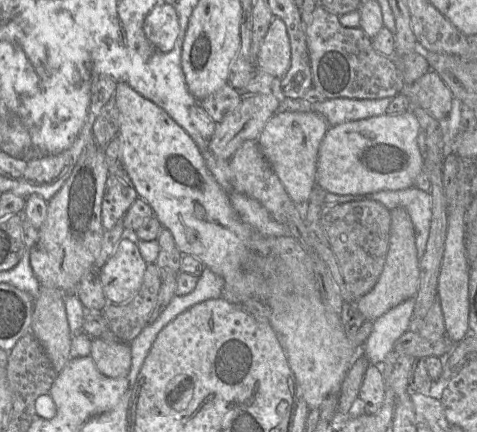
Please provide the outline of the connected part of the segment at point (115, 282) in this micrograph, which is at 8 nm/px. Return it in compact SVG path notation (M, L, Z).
M133 237L122 238L100 270L101 284L108 303L122 304L139 291L147 263Z

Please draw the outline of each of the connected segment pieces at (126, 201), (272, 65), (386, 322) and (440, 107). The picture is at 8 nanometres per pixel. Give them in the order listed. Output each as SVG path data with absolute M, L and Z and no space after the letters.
M122 163L120 166L108 166L101 210L104 229L113 228L137 198L135 187Z
M274 17L261 44L256 66L281 79L291 65L291 45L285 23Z
M409 298L373 321L372 331L362 344L363 356L370 364L383 361L393 350L396 340L410 331L414 301L414 298Z
M429 69L413 86L407 87L406 94L414 104L439 121L447 119L454 96L436 71Z

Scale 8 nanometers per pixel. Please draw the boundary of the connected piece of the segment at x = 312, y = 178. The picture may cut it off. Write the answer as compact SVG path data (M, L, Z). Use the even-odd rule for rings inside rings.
M278 111L265 124L257 143L278 176L291 200L297 205L305 205L316 184L317 160L321 142L330 128L321 114L315 112Z

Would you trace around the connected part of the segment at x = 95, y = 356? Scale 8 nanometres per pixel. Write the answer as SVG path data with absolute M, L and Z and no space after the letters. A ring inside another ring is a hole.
M94 338L91 340L90 356L97 369L106 377L125 377L130 371L131 348L129 343L121 341L108 343L102 338Z

